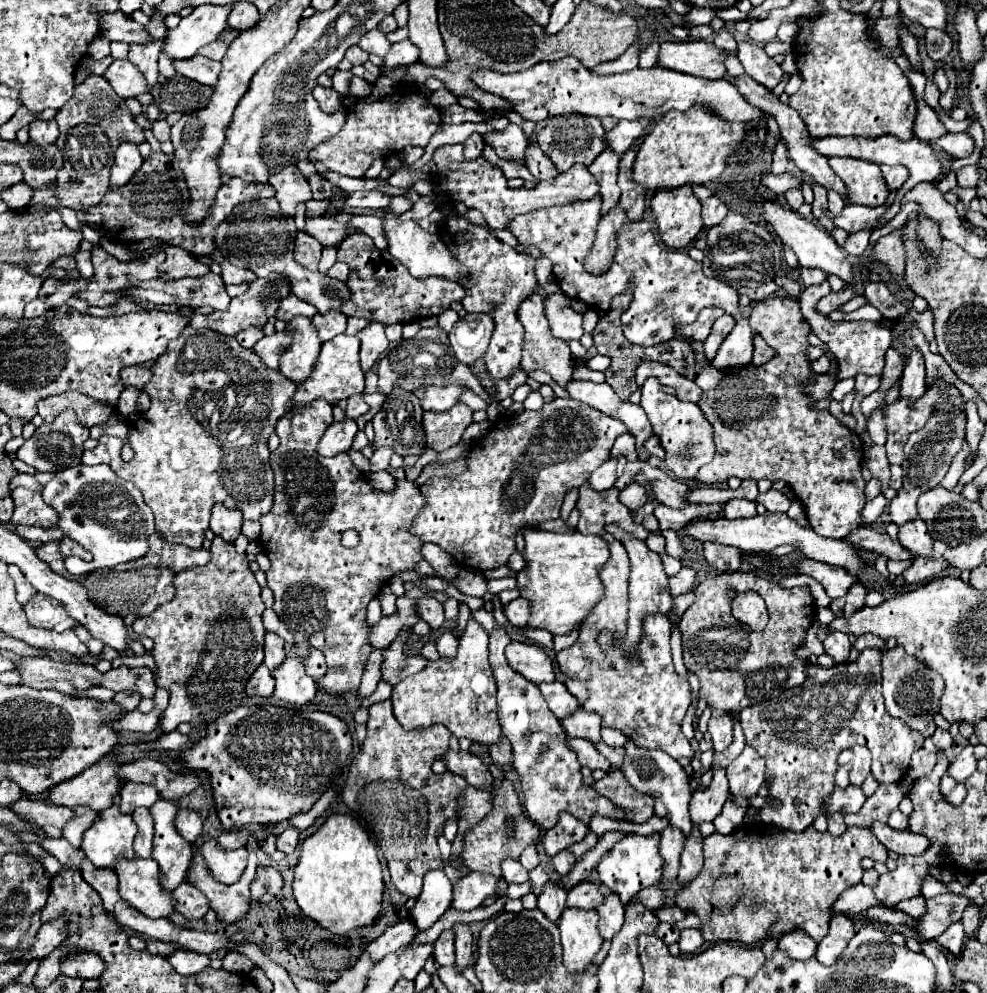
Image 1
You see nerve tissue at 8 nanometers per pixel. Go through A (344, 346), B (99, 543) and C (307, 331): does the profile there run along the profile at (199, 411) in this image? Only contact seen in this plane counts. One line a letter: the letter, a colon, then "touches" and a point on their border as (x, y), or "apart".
A: touches (293, 393)
B: touches (127, 480)
C: touches (287, 377)

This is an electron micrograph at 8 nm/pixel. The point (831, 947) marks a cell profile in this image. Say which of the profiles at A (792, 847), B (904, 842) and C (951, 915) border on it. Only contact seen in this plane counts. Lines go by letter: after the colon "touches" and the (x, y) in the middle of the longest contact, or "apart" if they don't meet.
A: touches (827, 929)
B: apart
C: apart

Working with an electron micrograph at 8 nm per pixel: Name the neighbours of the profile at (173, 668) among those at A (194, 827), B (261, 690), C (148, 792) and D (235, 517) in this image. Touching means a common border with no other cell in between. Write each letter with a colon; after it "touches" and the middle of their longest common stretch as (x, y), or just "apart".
A: apart
B: touches (249, 679)
C: apart
D: touches (223, 539)

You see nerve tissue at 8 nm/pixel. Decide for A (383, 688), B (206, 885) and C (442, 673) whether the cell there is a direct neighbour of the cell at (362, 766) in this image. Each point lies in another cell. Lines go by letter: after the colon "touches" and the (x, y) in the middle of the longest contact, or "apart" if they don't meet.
A: touches (378, 702)
B: apart
C: touches (416, 728)

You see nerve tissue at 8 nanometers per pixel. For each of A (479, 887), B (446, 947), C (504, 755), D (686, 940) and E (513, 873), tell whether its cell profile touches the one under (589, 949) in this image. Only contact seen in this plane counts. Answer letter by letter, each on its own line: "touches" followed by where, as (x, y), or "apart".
A: apart
B: apart
C: apart
D: apart
E: apart

